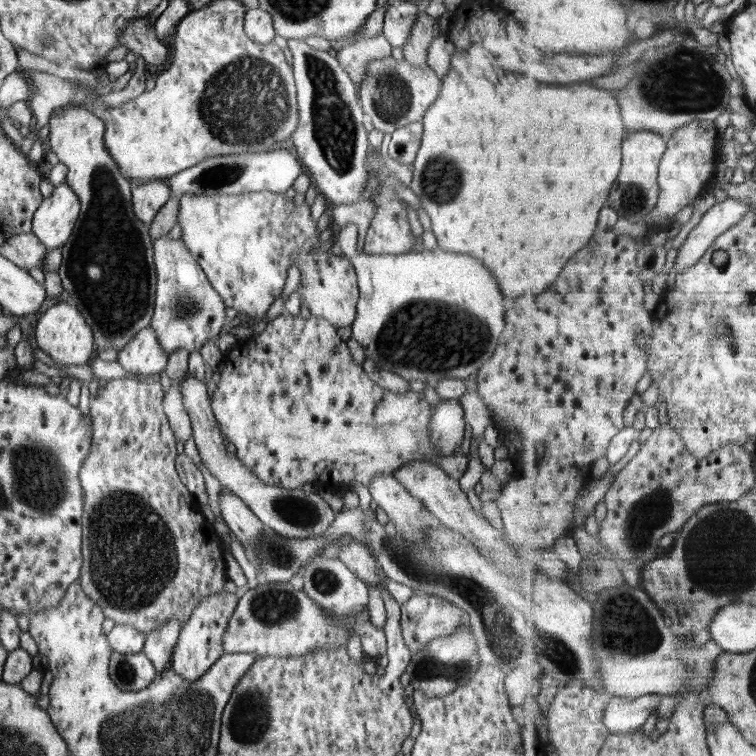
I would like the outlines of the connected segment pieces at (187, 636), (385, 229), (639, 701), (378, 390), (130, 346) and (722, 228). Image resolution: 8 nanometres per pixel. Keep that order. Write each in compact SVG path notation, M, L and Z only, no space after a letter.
M220 591L202 597L194 608L188 621L181 626L178 643L172 653L171 666L174 672L186 681L194 681L204 675L208 669L224 654L222 634L233 616L241 592Z
M379 155L381 166L377 172L373 172L370 162L367 162L368 181L371 178L370 184L366 182L366 197L370 201L376 203L376 212L371 220L371 225L368 226L367 235L363 250L371 255L393 255L402 254L412 251L412 246L415 244L415 237L412 234L410 223L408 221L407 207L404 206L404 200L398 198L398 193L395 188L402 185L396 174L390 172L386 166L385 159Z
M662 694L646 695L632 699L614 696L609 699L606 724L614 733L631 733L648 724L654 710L658 710L662 702Z
M290 313L281 314L267 322L267 326L258 335L252 335L245 342L238 342L232 350L225 356L223 368L220 372L220 381L212 396L211 409L218 421L220 432L223 438L228 438L237 448L237 456L244 462L250 471L255 474L259 480L262 480L267 486L276 486L278 488L302 489L304 482L312 482L318 478L316 472L316 464L318 462L346 462L348 466L360 466L368 472L368 480L365 483L369 486L377 475L383 473L393 474L398 468L410 464L410 462L426 462L426 460L434 460L440 454L440 451L430 443L430 416L432 410L430 404L423 392L415 392L408 390L406 394L402 392L390 392L384 388L374 384L370 377L364 372L363 364L353 360L350 350L346 345L346 341L342 340L328 320L318 318L318 316L310 316L303 318L301 315L292 316Z
M148 325L118 352L117 361L130 374L147 378L165 370L168 354L158 344L154 328Z
M729 198L726 202L714 205L714 208L704 214L701 222L679 249L675 265L677 273L687 272L688 268L700 262L716 244L718 238L740 223L750 209L752 204L736 200L736 198Z

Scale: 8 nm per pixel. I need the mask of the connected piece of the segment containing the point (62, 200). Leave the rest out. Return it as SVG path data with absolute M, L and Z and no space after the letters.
M62 182L49 197L44 197L32 217L32 232L49 250L60 248L72 235L80 213L80 200L74 190Z

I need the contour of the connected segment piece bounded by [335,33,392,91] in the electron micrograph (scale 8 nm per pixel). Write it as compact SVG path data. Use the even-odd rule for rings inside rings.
M382 33L373 38L359 38L356 43L344 45L337 51L337 62L340 67L352 78L356 89L360 90L362 80L366 80L367 67L371 61L385 60L392 53L390 42Z

